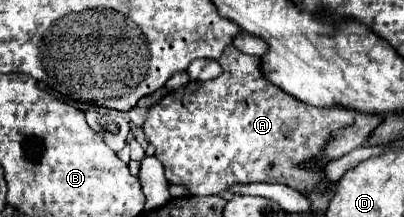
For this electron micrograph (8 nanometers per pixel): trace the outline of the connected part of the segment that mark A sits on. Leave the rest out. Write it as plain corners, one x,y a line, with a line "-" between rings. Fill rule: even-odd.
228,45
222,53
222,57
218,59
218,63
222,65
222,75
216,77
216,79
210,79
210,81
190,81
188,85
184,85
182,89
178,91
170,91
168,95
164,95
158,103
154,103
148,111
148,117
144,121
144,135
146,135
146,141
152,143
156,147
156,153
154,157
164,165
166,169
166,179
168,183
172,185
184,185
188,187
188,191
192,195
220,195
222,191
228,191
232,185
236,183
256,183
256,181
264,181
264,183
284,183
296,191
312,191
316,187
328,187
332,189
334,185
328,183
326,179
326,173
324,173
324,167
320,169
306,169
304,163
312,163
312,161
320,161
324,157
324,147
330,139
330,135
338,129
344,129
344,127
350,127
350,123
354,121
354,113
348,111
348,109
342,109
342,107
310,107
294,97
290,97
288,93
284,93
282,89
278,89
276,85
272,85
270,81
264,79
262,71
260,71
260,57
256,55
246,55
242,51
238,51
236,47

